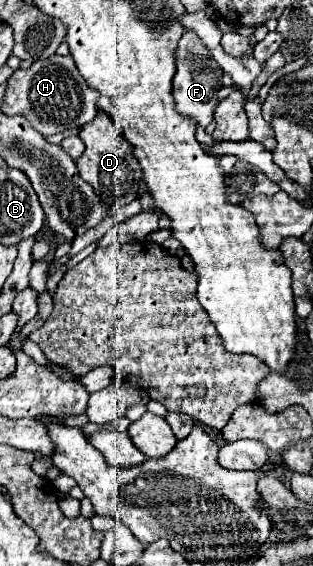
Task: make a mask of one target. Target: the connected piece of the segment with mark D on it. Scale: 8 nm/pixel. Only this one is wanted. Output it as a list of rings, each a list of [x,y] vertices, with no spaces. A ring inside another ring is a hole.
[[[99,111],[99,115],[81,129],[79,137],[87,147],[81,159],[77,159],[79,173],[93,187],[101,203],[111,207],[117,203],[131,203],[133,199],[137,199],[141,193],[143,171],[137,159],[131,155],[133,147],[129,147],[127,139],[121,135],[121,129],[117,127],[117,123],[113,123],[109,115],[105,115],[105,111]]]

